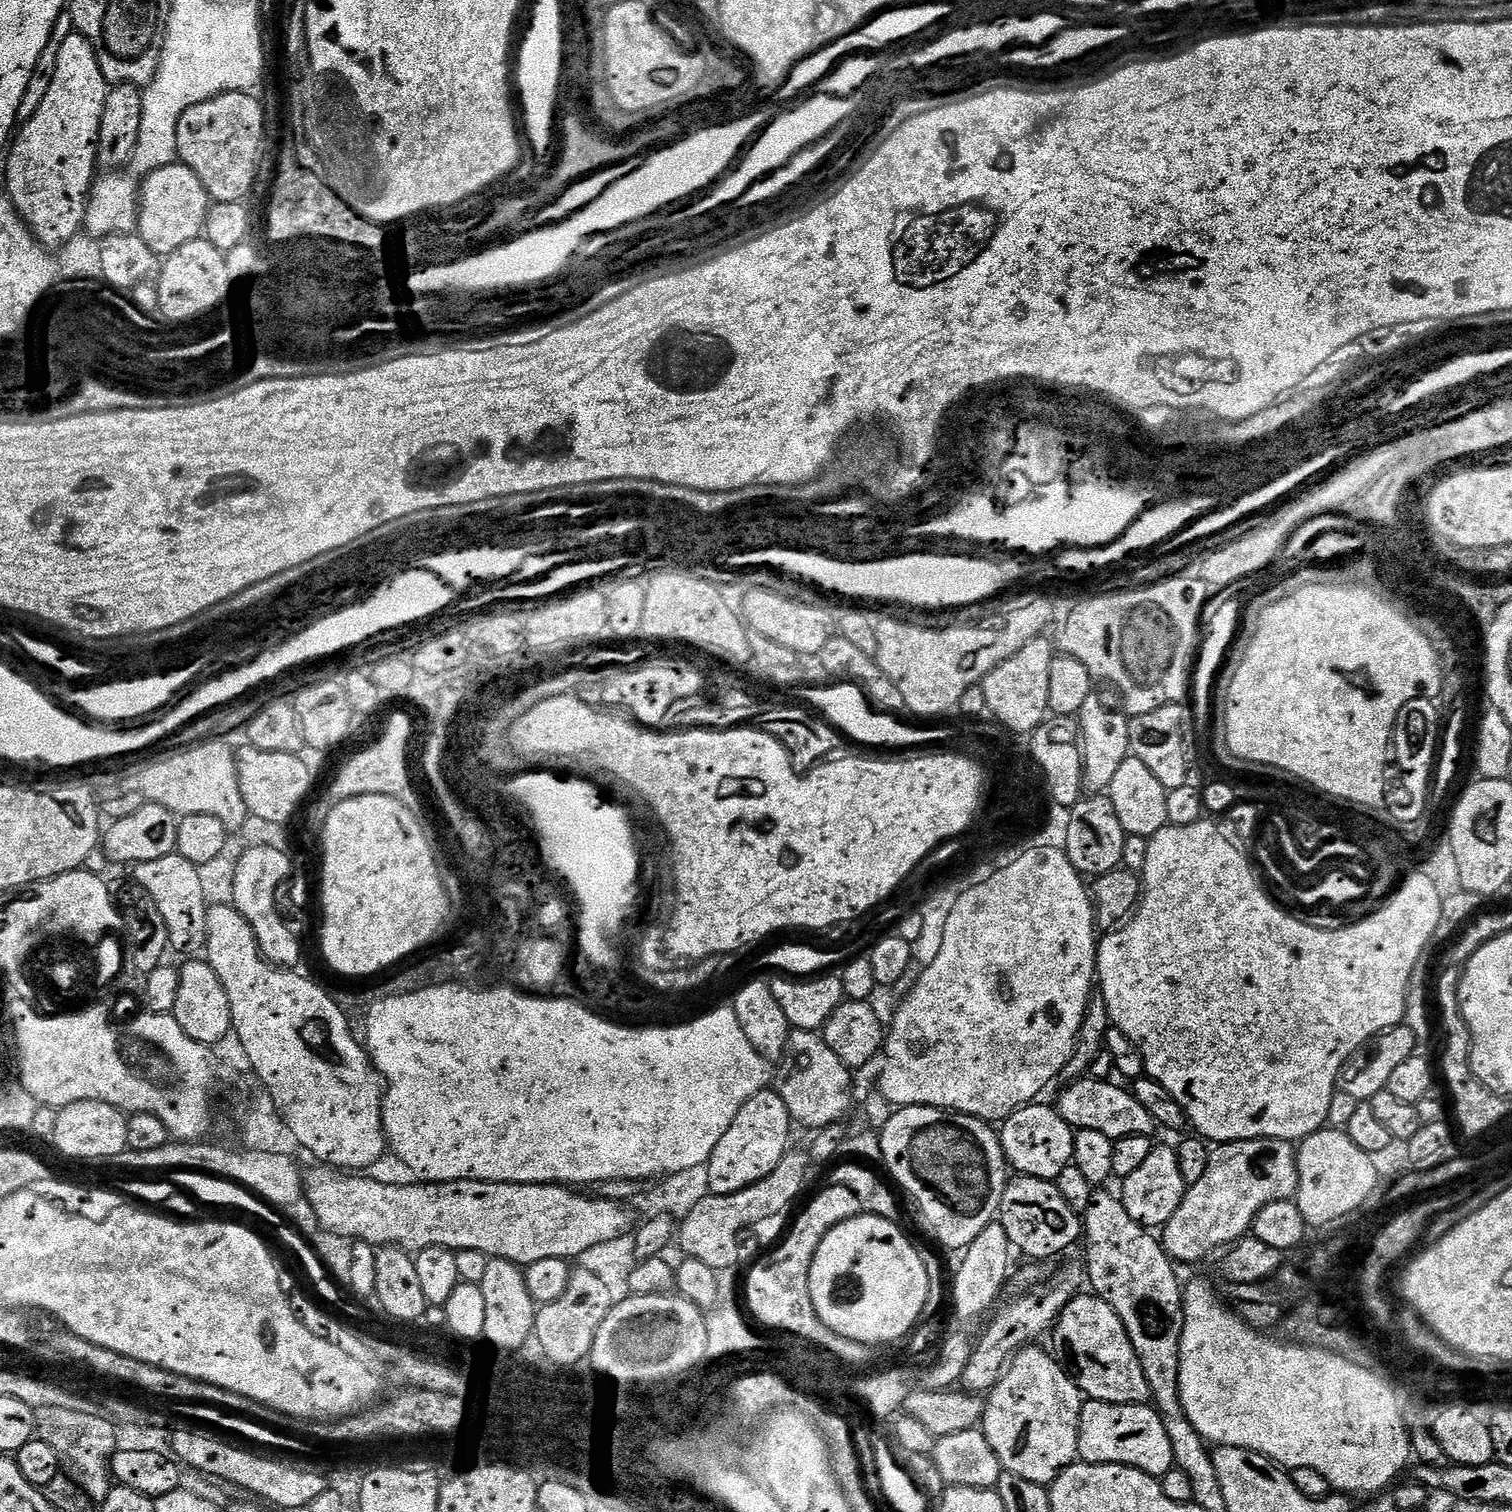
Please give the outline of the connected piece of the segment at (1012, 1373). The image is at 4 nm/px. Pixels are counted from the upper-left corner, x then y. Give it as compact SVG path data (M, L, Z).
M1040 1346L1021 1348L1004 1369L1001 1380L993 1386L991 1392L987 1393L984 1400L982 1431L990 1442L994 1454L998 1454L1004 1472L1018 1474L1018 1478L1026 1478L1026 1482L1038 1482L1048 1486L1077 1459L1080 1411L1085 1397L1078 1385L1064 1372L1063 1366L1056 1361L1055 1355L1047 1351L1044 1353L1042 1349L1036 1347Z

